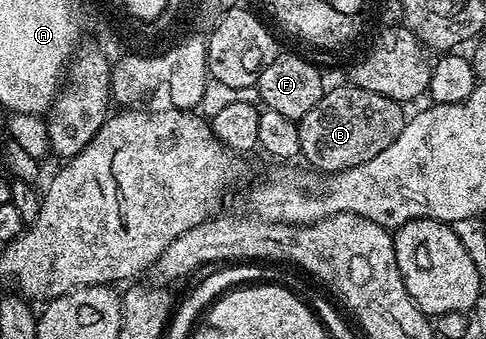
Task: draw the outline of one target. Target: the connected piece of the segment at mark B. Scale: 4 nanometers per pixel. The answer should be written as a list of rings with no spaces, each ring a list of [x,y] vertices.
[[[351,83],[336,85],[333,89],[331,86],[324,97],[299,119],[300,157],[324,175],[341,173],[367,163],[402,135],[406,120],[404,109],[401,102],[386,99],[386,95],[374,95],[374,91],[366,91]]]

